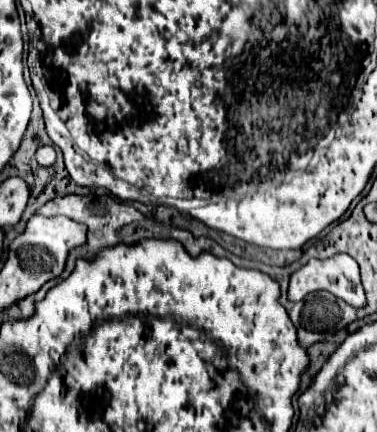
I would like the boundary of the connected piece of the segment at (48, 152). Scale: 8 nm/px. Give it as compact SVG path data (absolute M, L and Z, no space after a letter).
M44 145L36 151L36 161L42 165L42 167L50 167L52 163L56 161L56 151L54 147L50 145Z

